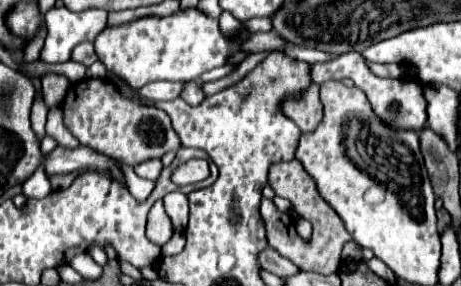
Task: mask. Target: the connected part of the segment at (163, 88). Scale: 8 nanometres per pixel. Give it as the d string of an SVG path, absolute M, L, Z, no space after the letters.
M157 81L157 83L141 87L139 95L147 97L151 101L171 101L181 95L183 85L185 83L181 83L181 81Z

